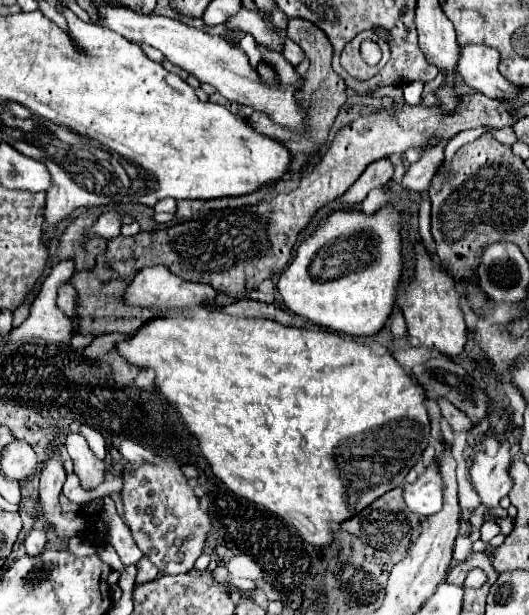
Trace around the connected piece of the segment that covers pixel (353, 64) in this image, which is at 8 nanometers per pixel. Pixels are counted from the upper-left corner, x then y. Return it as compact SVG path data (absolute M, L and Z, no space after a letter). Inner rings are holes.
M360 32L360 34L352 38L349 45L346 44L344 50L342 50L342 68L344 68L348 74L352 74L354 78L358 78L358 80L368 80L368 78L372 78L374 74L378 74L389 59L389 45L385 40L380 39L380 36L378 36L376 32ZM364 40L373 40L381 46L382 59L376 66L368 66L368 64L362 60L362 56L360 56L360 44L364 42Z

